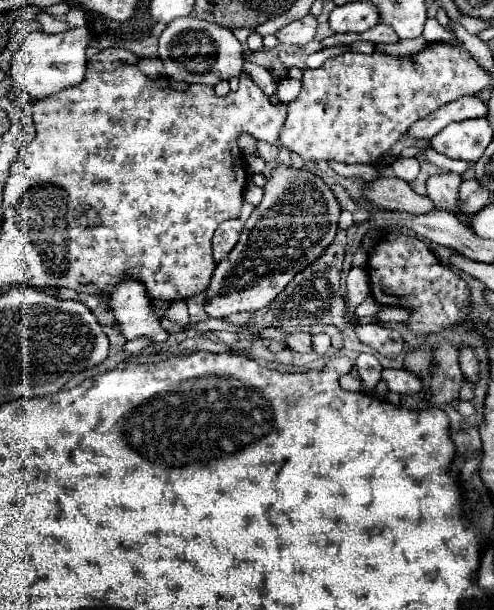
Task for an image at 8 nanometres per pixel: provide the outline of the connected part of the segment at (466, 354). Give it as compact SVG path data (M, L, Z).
M464 347L458 351L458 359L460 359L460 367L462 367L462 373L468 381L476 381L478 377L478 361L476 361L476 355L472 349Z

